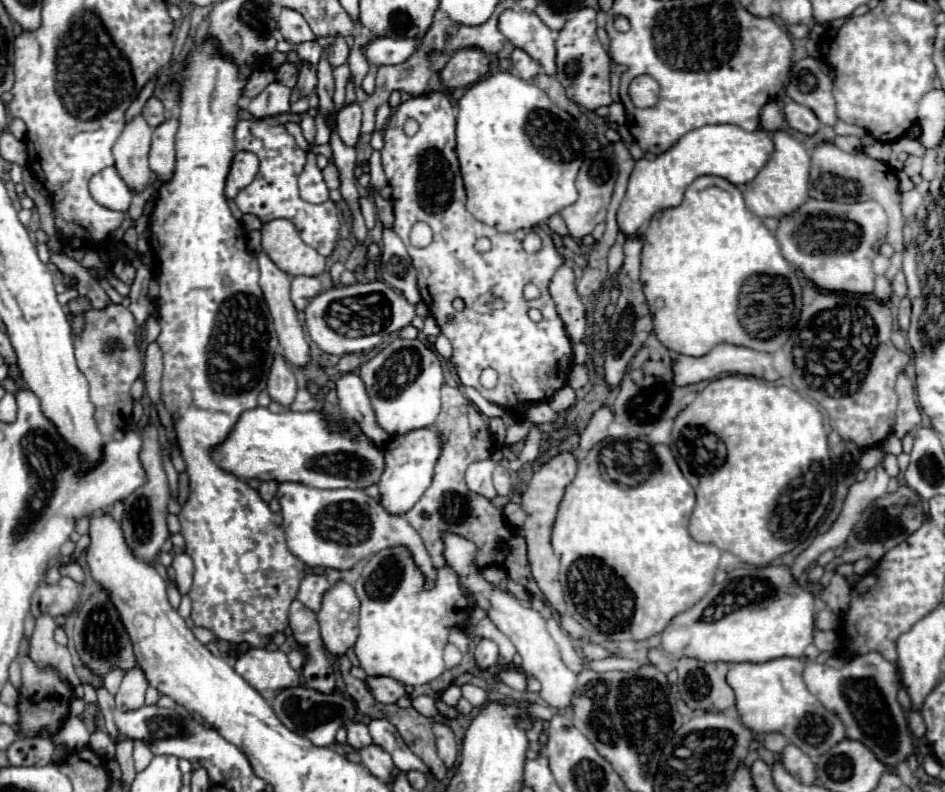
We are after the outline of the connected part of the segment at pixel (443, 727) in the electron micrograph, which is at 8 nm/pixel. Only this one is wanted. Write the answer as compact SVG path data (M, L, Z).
M435 722L433 724L433 734L437 738L437 752L439 758L445 762L445 766L451 770L457 760L457 742L453 736L453 730L445 722Z

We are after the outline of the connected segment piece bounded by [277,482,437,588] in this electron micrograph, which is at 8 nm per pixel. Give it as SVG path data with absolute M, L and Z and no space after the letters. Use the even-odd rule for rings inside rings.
M281 482L277 488L277 500L281 504L287 546L307 566L351 570L355 560L367 560L383 548L403 546L411 552L415 566L423 574L425 588L435 586L437 568L433 566L415 528L405 520L405 516L387 514L383 506L363 490L319 490L297 482Z

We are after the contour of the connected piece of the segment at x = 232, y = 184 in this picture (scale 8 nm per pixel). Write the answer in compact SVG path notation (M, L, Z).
M235 152L225 182L225 196L235 198L239 190L243 190L253 182L257 170L259 170L259 160L253 152Z

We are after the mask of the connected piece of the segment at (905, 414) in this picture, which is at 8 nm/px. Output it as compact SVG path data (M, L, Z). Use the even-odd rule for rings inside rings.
M905 372L897 376L897 394L899 394L899 406L897 406L897 418L893 434L897 438L903 438L909 430L919 426L921 412L917 408L917 396L915 396L915 384L909 380Z

